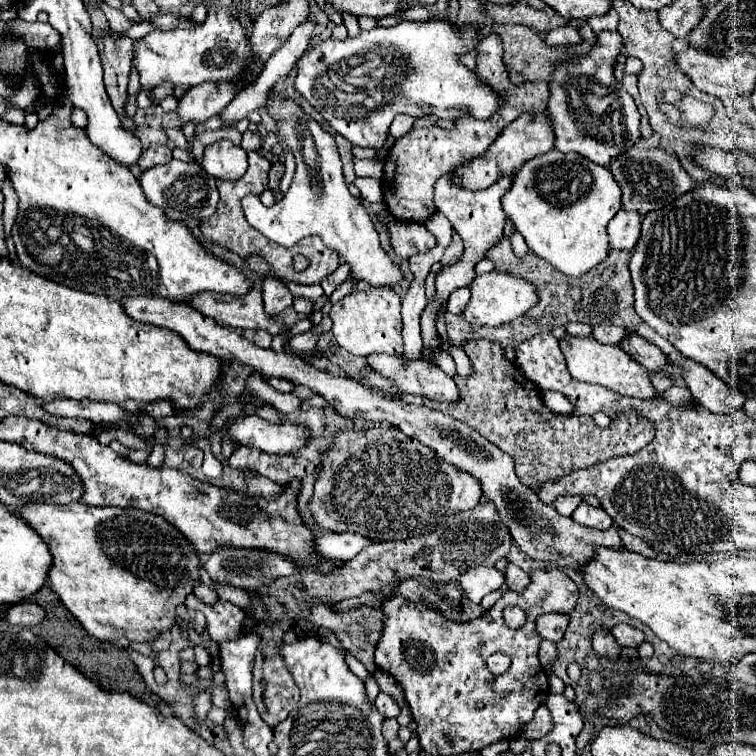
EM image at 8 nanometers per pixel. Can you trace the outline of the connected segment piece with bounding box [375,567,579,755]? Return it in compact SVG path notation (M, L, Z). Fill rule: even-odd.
M539 567L531 571L531 585L523 593L505 591L503 597L481 617L469 623L453 623L441 617L439 613L425 609L401 595L393 595L389 601L381 605L385 613L383 633L375 645L375 665L377 669L395 677L401 685L405 701L417 721L417 733L421 749L431 755L461 755L467 751L481 751L483 747L503 741L517 739L523 725L533 719L535 709L545 703L549 695L547 673L543 671L537 651L543 641L535 629L535 619L545 613L571 613L575 609L579 597L577 585L557 567ZM517 605L527 613L525 627L513 631L503 621L503 607ZM493 653L505 653L511 657L511 667L503 675L491 675L487 669L487 657Z

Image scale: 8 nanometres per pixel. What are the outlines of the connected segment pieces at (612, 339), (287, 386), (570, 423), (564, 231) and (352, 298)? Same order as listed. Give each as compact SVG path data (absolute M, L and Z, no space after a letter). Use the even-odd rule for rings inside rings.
M595 325L593 327L593 337L601 343L609 343L609 345L619 345L625 335L631 335L631 329L625 327L603 327L603 325Z
M265 377L265 381L275 389L275 391L281 391L281 393L291 393L295 389L295 385L287 379L281 379L281 377Z
M467 341L463 351L471 359L477 377L455 375L455 383L461 391L461 403L435 403L419 395L401 395L401 399L405 399L405 403L439 409L479 431L485 439L515 459L519 479L531 489L539 489L545 481L557 481L571 471L593 463L619 455L633 455L655 437L655 425L645 417L639 417L632 409L617 414L614 424L605 429L595 425L595 421L587 415L571 417L551 413L539 397L537 385L529 381L515 363L509 363L503 355L503 347L493 341Z
M557 149L547 151L545 155L537 155L537 159L529 159L529 163L525 163L525 167L515 173L513 187L503 195L503 211L513 221L515 229L525 237L529 249L571 277L585 275L609 257L607 223L619 209L621 189L607 167L595 165L577 153L561 153Z
M367 287L357 289L345 299L337 301L331 311L333 319L333 335L335 341L353 355L371 355L371 353L387 353L393 357L403 355L403 339L401 339L401 297L391 287Z

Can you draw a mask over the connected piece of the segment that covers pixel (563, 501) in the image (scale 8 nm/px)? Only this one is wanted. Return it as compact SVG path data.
M569 495L569 497L557 497L557 499L553 501L553 507L555 507L561 515L571 515L581 501L583 501L581 497L573 497L573 495Z

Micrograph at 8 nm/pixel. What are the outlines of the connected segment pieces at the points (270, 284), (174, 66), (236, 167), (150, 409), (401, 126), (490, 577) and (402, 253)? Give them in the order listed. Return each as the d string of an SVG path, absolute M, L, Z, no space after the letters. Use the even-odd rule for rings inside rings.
M269 279L263 283L263 301L269 315L279 315L285 307L293 305L293 295L281 281Z
M219 9L209 11L205 23L195 29L153 31L135 41L133 65L139 69L143 89L153 89L161 81L171 81L175 85L201 85L207 81L219 85L229 81L243 91L257 81L257 75L247 67L253 57L255 51L239 19L229 9Z
M217 141L205 149L201 167L215 179L241 179L247 171L247 153L231 141Z
M159 401L159 403L149 403L149 405L145 405L145 411L149 413L149 415L153 415L155 419L163 419L163 417L169 417L169 415L173 415L173 405L169 403L169 401Z
M397 115L397 119L391 125L391 135L395 139L401 139L411 127L413 127L413 119L409 119L409 115Z
M475 567L475 569L469 569L465 575L461 575L459 583L461 583L465 595L473 603L481 603L481 599L485 595L489 595L491 591L497 591L505 585L505 571L501 571L497 567Z
M391 221L389 223L389 243L391 243L391 247L393 247L393 251L395 251L395 255L399 259L409 259L409 257L413 257L417 253L425 253L425 251L433 249L437 245L437 239L435 239L435 235L431 231L427 231L425 225L413 225L413 227L409 227L407 223Z

